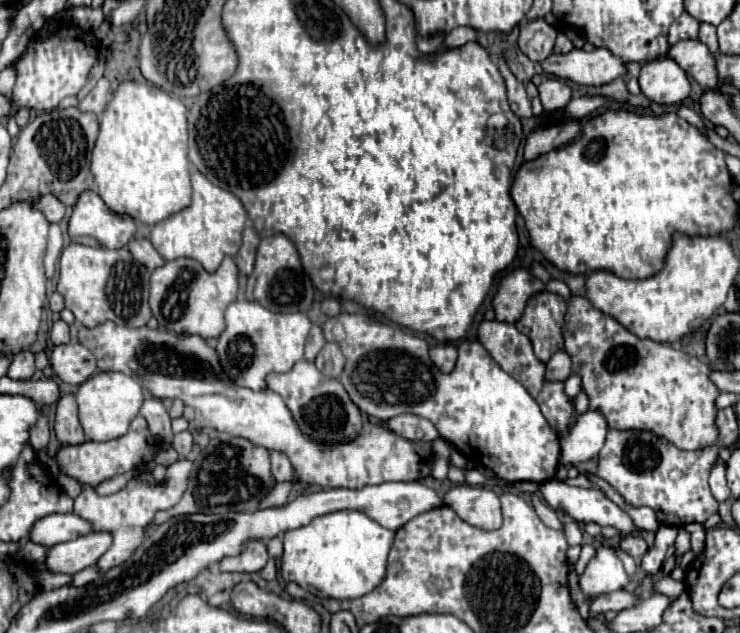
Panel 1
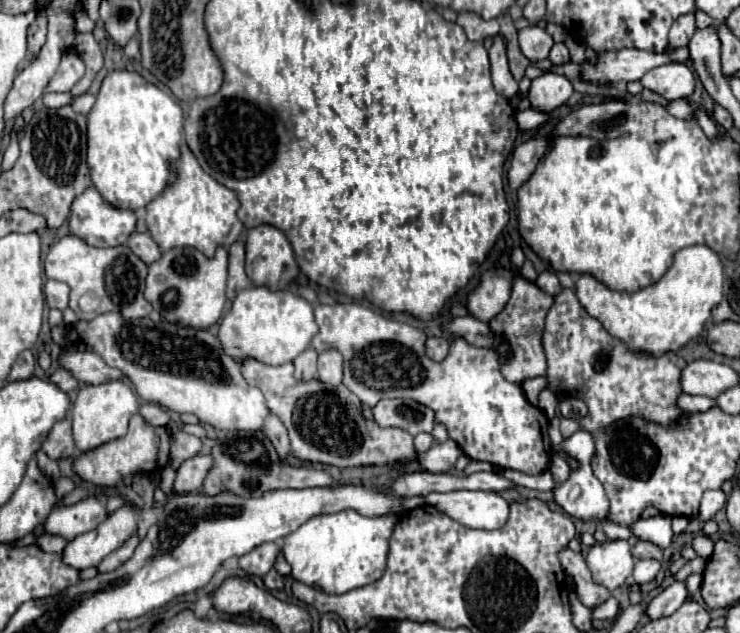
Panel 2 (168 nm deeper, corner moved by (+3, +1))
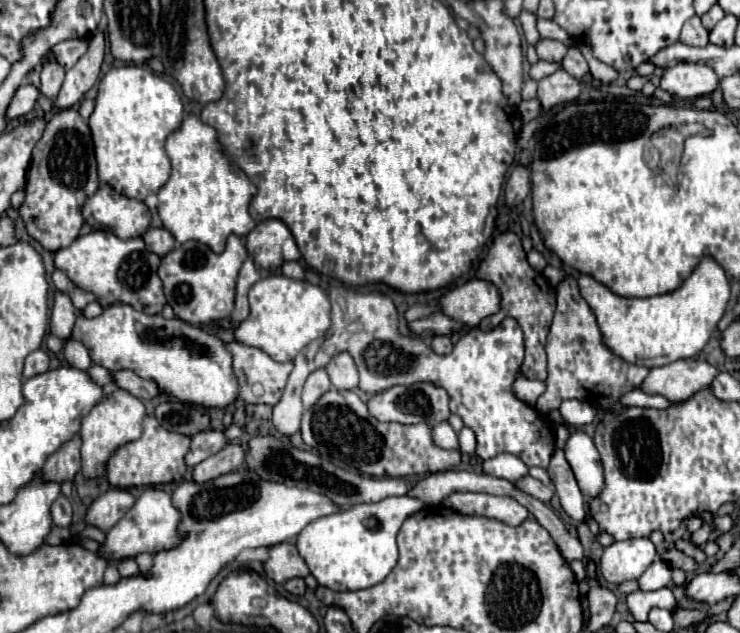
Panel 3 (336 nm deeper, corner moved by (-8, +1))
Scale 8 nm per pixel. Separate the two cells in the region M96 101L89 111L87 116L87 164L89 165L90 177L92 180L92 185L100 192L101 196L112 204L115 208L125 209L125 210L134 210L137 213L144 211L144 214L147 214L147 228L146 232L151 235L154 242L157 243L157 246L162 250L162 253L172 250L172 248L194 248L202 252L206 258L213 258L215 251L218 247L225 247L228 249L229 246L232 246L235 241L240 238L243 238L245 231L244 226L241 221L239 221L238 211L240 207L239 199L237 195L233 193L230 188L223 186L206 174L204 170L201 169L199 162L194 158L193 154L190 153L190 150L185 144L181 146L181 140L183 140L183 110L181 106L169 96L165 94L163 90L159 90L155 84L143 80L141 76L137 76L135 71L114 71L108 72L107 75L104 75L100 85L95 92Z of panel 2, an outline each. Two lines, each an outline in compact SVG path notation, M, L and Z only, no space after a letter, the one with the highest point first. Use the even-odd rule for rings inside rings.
M114 71L104 75L95 92L96 101L87 116L87 164L92 185L101 196L115 208L134 210L147 209L153 200L177 181L176 161L181 156L183 140L183 110L181 106L155 84L143 80L135 71Z
M185 144L180 150L181 156L176 161L177 181L144 210L144 214L147 214L145 230L162 253L172 248L188 247L199 250L206 258L213 258L218 247L228 249L245 234L238 217L240 202L230 188L219 184L201 169Z

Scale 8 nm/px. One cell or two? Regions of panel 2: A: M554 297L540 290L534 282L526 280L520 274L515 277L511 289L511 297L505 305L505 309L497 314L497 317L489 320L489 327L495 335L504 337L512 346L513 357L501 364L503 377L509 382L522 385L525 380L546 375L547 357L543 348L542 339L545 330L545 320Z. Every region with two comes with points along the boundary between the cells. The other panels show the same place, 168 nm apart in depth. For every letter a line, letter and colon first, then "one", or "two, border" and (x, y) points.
A: one

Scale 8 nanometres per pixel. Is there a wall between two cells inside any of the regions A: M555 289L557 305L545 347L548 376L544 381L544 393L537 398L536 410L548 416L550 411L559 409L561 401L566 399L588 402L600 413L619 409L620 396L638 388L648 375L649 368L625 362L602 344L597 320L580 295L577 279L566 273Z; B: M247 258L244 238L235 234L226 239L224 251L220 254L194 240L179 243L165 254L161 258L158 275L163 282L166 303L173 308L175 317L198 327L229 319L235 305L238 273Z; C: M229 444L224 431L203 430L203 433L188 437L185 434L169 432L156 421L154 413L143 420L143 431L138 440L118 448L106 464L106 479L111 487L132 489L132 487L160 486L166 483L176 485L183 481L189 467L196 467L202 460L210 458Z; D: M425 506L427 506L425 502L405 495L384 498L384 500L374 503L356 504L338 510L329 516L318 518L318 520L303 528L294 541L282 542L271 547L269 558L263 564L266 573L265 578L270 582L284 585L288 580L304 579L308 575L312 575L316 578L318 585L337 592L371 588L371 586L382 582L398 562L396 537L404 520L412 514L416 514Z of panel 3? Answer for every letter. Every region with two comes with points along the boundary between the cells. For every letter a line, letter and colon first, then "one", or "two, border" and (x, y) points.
A: one
B: one
C: two, border (191, 437), (188, 451), (184, 457), (188, 467)
D: two, border (294, 541), (297, 552), (309, 569), (310, 574)

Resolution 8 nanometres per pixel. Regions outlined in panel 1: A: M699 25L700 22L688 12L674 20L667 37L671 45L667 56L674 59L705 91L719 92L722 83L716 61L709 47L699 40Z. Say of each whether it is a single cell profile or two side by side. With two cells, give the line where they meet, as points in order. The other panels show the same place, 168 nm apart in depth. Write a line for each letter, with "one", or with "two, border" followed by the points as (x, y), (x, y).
A: two, border (698, 39), (683, 39), (671, 45)

